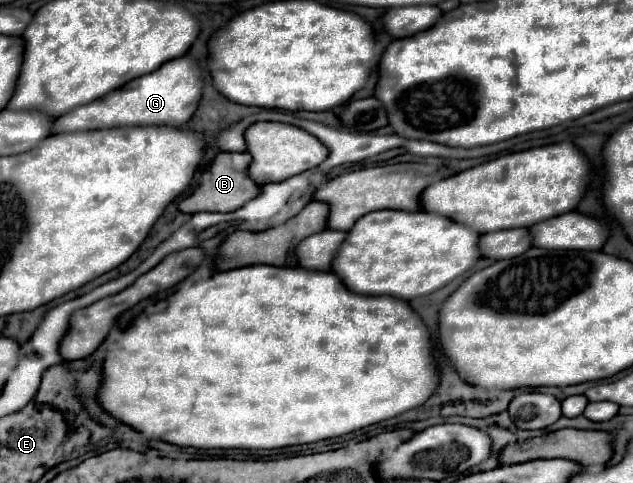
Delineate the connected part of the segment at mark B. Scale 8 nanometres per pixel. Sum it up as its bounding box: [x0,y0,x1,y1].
[177,152,259,214]

